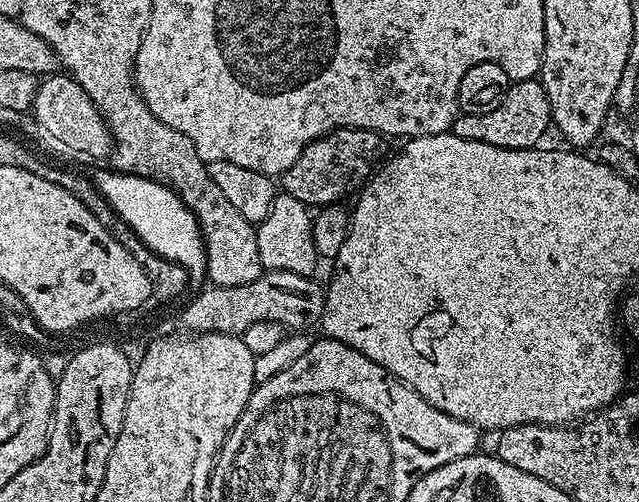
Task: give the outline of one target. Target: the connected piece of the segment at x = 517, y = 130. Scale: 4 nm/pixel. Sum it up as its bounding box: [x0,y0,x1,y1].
[450,78,552,150]

